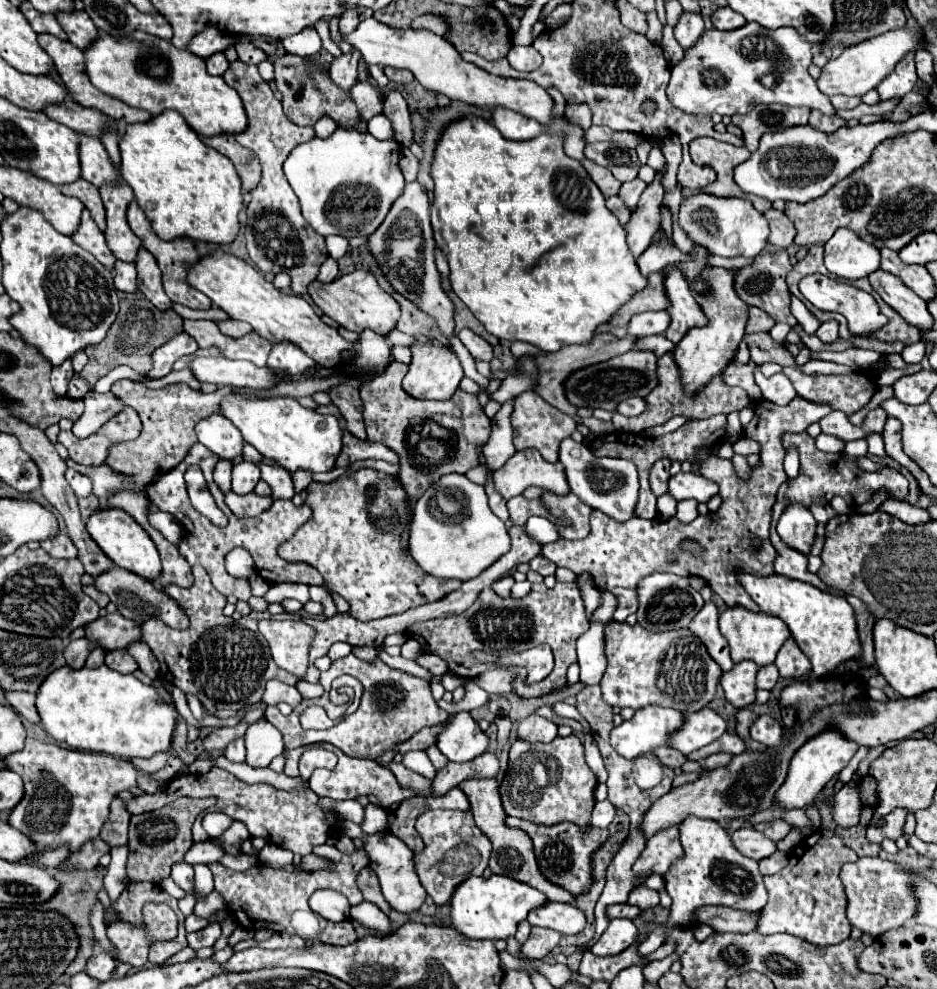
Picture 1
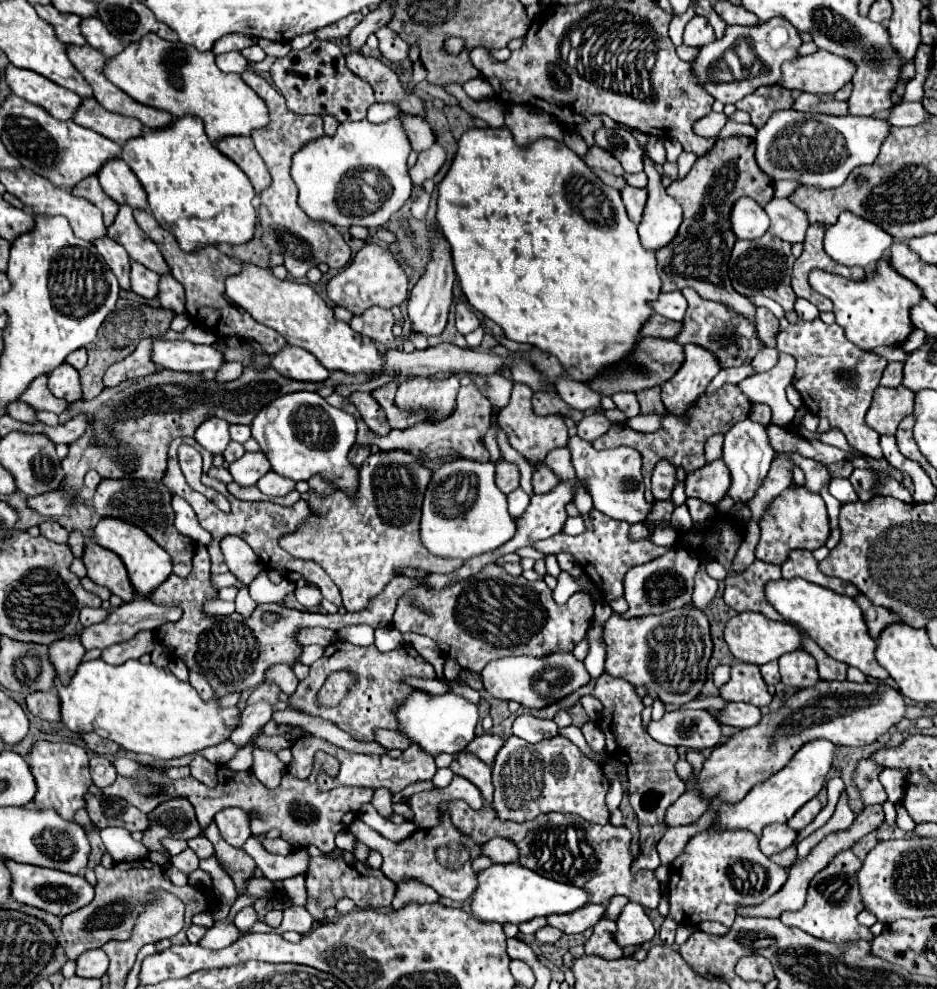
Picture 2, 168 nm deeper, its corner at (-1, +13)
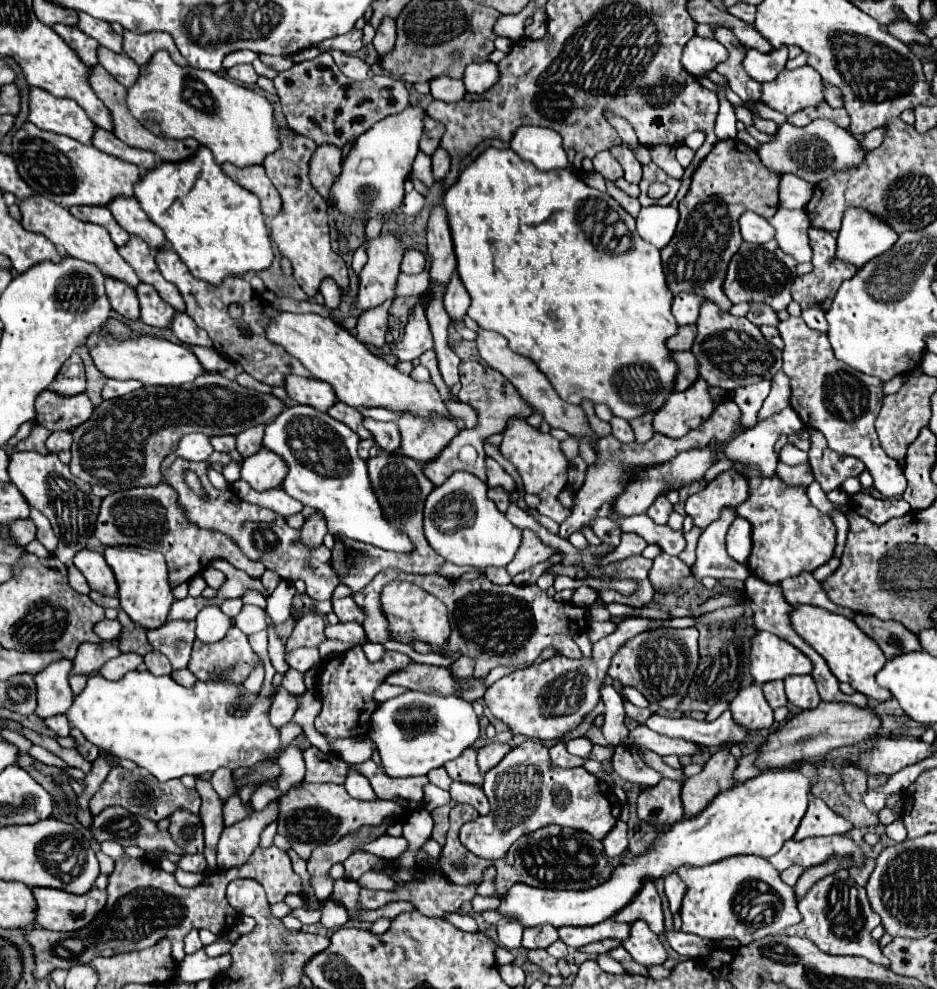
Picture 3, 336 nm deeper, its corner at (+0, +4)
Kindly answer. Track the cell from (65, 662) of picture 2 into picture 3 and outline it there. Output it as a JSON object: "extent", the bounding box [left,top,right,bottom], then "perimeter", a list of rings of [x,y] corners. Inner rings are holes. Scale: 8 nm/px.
{"extent":[34,659,74,719],"perimeter":[[[62,659],[62,661],[54,661],[50,669],[44,669],[42,673],[34,675],[36,689],[38,689],[38,695],[36,695],[38,705],[34,715],[38,715],[40,719],[60,715],[60,713],[66,715],[66,711],[74,701],[72,689],[68,685],[70,669],[72,669],[72,661]]]}

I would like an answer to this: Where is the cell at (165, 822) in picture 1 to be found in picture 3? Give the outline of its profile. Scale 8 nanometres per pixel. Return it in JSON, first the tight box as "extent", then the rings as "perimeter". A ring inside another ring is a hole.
{"extent":[170,809,204,853],"perimeter":[[[178,809],[172,813],[170,821],[170,835],[172,839],[186,851],[186,853],[202,853],[204,851],[204,829],[198,815],[190,813],[188,809]]]}

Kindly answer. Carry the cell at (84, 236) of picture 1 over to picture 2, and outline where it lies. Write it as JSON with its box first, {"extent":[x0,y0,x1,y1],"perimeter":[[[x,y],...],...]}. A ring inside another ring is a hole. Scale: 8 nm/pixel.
{"extent":[93,236,129,290],"perimeter":[[[107,236],[97,238],[93,244],[95,244],[97,252],[105,258],[109,268],[115,272],[119,286],[127,290],[129,288],[129,256],[127,256],[127,252],[115,240],[111,240]]]}

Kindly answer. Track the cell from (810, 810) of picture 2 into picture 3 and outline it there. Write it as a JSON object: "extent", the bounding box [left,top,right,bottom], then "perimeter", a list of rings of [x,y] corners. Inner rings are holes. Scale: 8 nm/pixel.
{"extent":[794,799,854,841],"perimeter":[[[812,799],[808,803],[808,811],[802,819],[802,825],[798,827],[798,833],[794,835],[796,841],[802,841],[806,837],[826,837],[826,835],[840,835],[850,833],[854,825],[834,813],[822,799]]]}

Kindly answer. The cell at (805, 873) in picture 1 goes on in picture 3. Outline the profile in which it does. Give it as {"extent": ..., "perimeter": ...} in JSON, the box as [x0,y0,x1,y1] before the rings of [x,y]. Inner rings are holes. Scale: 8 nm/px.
{"extent":[784,871,890,967],"perimeter":[[[838,871],[816,881],[810,891],[798,901],[798,909],[802,913],[802,923],[788,927],[784,931],[786,935],[806,937],[828,955],[854,955],[890,967],[890,961],[882,955],[878,941],[872,939],[872,929],[880,925],[880,915],[874,913],[864,887],[856,885],[850,879],[848,871]]]}

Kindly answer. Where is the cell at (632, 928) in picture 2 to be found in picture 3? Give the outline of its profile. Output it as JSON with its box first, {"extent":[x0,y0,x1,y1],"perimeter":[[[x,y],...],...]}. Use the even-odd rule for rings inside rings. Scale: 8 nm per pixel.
{"extent":[622,921,668,967],"perimeter":[[[636,921],[630,929],[630,937],[622,943],[622,947],[632,955],[632,959],[644,967],[662,965],[668,959],[664,945],[658,935],[650,931],[644,921]]]}

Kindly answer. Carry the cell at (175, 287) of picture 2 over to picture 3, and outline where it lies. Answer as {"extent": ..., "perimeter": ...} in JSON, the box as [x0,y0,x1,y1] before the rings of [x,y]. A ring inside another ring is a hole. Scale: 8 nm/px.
{"extent":[170,313,214,349],"perimeter":[[[176,313],[170,329],[178,337],[178,341],[184,345],[200,345],[206,349],[214,347],[210,337],[202,329],[198,329],[198,325],[194,325],[192,317],[188,317],[186,313]]]}

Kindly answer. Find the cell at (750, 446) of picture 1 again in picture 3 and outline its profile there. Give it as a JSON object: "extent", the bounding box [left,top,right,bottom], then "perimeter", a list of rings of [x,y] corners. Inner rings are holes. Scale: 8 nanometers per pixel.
{"extent":[780,445,808,465],"perimeter":[[[784,445],[782,453],[780,453],[780,461],[788,463],[788,465],[798,465],[798,463],[808,463],[808,453],[806,451],[800,451],[798,447],[794,445]]]}

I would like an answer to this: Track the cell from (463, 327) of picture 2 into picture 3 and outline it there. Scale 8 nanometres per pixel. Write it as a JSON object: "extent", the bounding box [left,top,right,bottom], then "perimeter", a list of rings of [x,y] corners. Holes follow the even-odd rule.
{"extent":[444,271,470,319],"perimeter":[[[454,271],[448,285],[446,285],[446,295],[444,295],[444,307],[452,319],[462,319],[466,309],[470,307],[470,295],[464,289],[458,273]]]}

